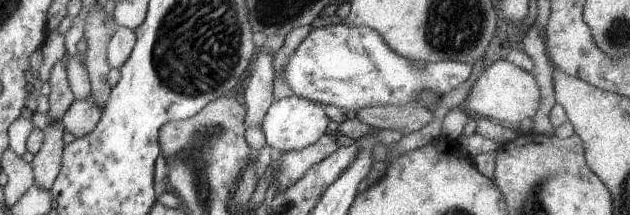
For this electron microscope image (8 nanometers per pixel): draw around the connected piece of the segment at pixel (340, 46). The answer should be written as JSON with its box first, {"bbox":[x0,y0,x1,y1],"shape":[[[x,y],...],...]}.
{"bbox":[283,23,471,112],"shape":[[[340,23],[319,26],[308,33],[289,54],[287,63],[283,66],[283,79],[296,96],[319,102],[323,107],[343,108],[346,112],[371,106],[404,106],[409,102],[417,102],[415,96],[423,89],[441,96],[463,83],[469,77],[470,71],[471,65],[465,62],[414,62],[414,60],[408,60],[393,52],[375,30],[365,26]]]}

